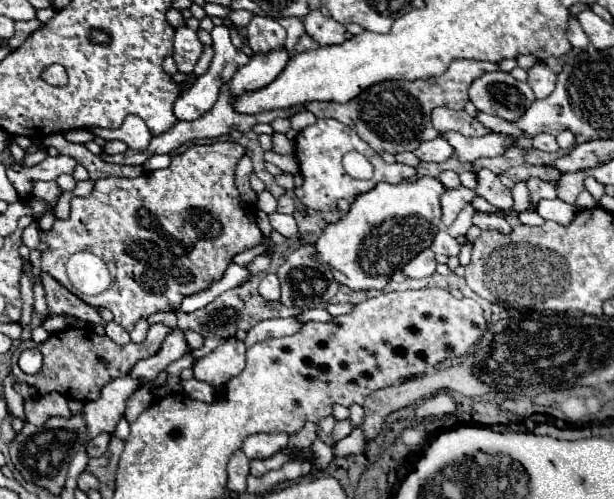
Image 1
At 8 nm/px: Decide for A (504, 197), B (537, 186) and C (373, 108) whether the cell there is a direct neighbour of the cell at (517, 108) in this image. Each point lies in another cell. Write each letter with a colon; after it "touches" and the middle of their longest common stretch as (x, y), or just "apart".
A: apart
B: apart
C: touches (475, 79)

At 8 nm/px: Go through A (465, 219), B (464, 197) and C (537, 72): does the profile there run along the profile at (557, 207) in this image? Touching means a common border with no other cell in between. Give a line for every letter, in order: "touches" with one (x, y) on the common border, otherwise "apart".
A: apart
B: apart
C: apart

